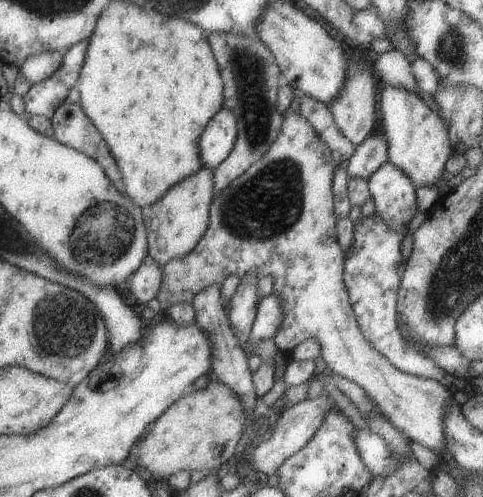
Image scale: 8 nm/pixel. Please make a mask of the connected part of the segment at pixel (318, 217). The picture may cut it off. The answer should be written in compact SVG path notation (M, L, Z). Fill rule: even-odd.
M286 110L282 129L270 150L212 200L208 230L204 232L198 245L184 258L170 260L162 267L162 285L157 299L162 311L167 312L176 302L192 303L198 292L202 292L210 284L222 285L230 275L236 275L240 279L247 275L261 278L271 276L274 279L273 292L276 292L284 306L282 326L274 336L278 350L287 354L302 342L316 338L321 345L320 365L358 384L378 404L382 414L412 441L430 449L442 460L452 461L446 448L448 442L444 420L450 404L456 402L453 393L433 379L410 375L394 368L366 341L359 328L345 286L345 254L337 238L338 218L334 212L333 194L336 170L337 164L334 163L328 146L319 138L310 122L304 120L304 116L300 116L298 111Z

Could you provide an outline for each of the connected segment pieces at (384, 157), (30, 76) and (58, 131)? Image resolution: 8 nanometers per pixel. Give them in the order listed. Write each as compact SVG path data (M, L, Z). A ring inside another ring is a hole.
M372 134L362 144L356 146L354 154L349 159L346 172L349 178L364 178L381 168L388 160L388 142L384 134Z
M45 51L40 54L34 54L26 59L20 67L20 77L27 82L38 84L44 82L60 68L63 62L63 56L60 51Z
M65 101L51 119L54 139L96 160L106 172L114 188L125 194L124 182L102 134L96 130L79 103Z

